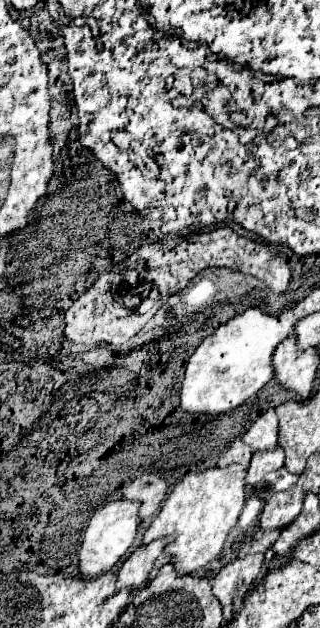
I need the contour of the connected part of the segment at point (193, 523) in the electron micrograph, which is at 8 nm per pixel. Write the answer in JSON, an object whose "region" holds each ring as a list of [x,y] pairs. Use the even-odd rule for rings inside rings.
{"region":[[[231,464],[229,468],[209,468],[209,470],[203,470],[203,472],[183,476],[183,480],[173,488],[173,492],[163,502],[161,512],[155,516],[155,520],[147,528],[147,532],[143,536],[143,544],[149,544],[153,538],[167,538],[167,536],[173,534],[175,540],[169,542],[163,552],[173,556],[171,562],[173,562],[177,574],[185,576],[185,574],[195,574],[195,572],[207,568],[219,556],[219,552],[223,550],[225,538],[227,538],[229,530],[237,524],[237,518],[239,518],[239,514],[243,510],[247,498],[245,492],[246,483],[243,480],[245,474],[247,474],[247,470],[243,466]]]}

